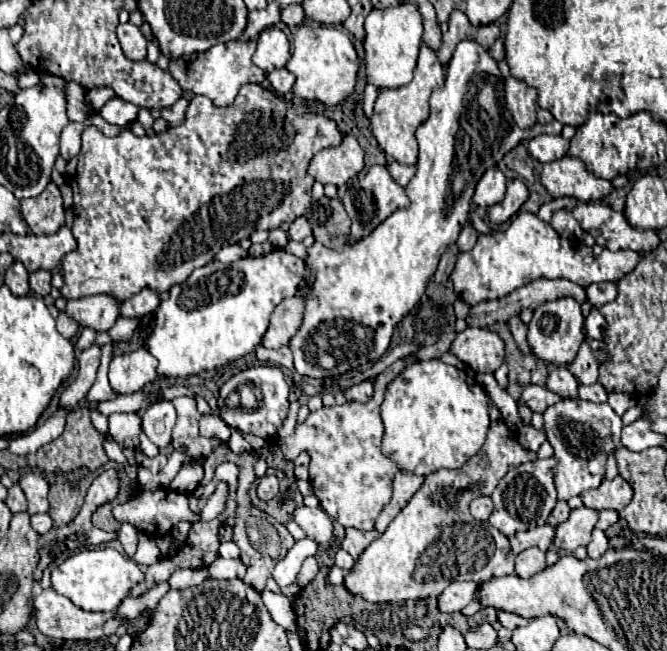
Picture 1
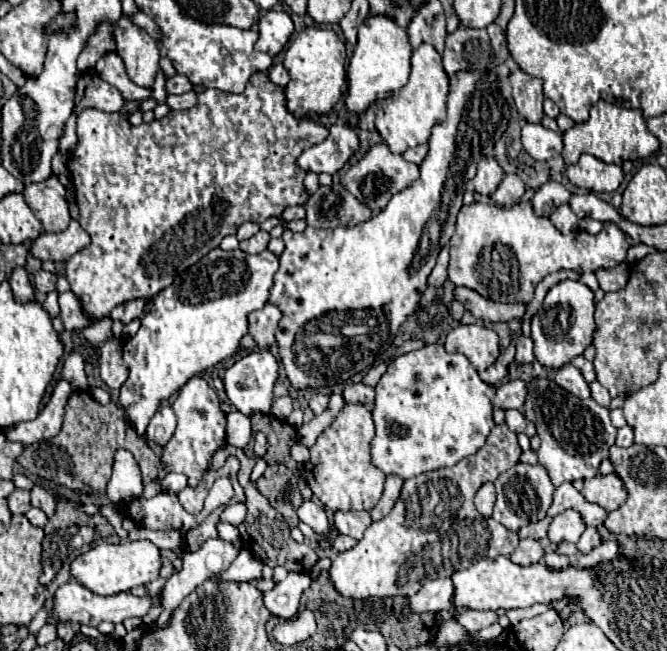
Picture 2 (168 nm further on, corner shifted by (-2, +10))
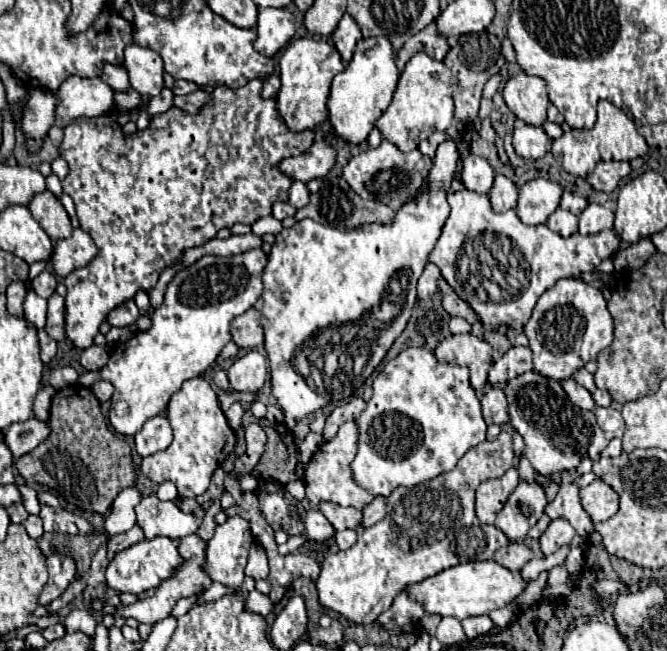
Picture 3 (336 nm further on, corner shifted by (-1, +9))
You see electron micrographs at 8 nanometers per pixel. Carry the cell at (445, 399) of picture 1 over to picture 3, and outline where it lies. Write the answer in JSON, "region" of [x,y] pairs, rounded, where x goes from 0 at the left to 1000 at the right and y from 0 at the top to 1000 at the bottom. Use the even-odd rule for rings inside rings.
{"region":[[[613,533],[589,555],[577,558],[559,585],[559,610],[532,650],[538,659],[538,690],[526,711],[529,739],[562,763],[583,763],[598,745],[622,748],[667,724],[676,724],[706,687],[727,677],[730,662],[721,637],[721,619],[703,591],[703,567],[673,558],[664,561],[634,533]]]}

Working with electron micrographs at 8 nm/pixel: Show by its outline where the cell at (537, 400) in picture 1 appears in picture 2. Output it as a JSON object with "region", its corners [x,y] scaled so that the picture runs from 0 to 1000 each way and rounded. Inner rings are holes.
{"region":[[[777,581],[777,584],[765,584],[753,593],[747,593],[738,621],[741,621],[741,627],[783,630],[786,618],[789,618],[789,608],[792,608],[792,587]]]}

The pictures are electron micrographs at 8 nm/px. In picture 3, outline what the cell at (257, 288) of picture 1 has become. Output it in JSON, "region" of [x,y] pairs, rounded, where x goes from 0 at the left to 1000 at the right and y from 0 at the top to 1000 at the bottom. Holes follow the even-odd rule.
{"region":[[[376,382],[352,395],[301,395],[289,407],[271,413],[253,435],[247,462],[232,475],[223,508],[178,530],[154,567],[118,576],[115,585],[124,594],[136,594],[148,582],[169,591],[163,650],[175,665],[202,668],[211,662],[226,641],[250,628],[253,610],[271,598],[274,585],[301,576],[319,561],[331,536],[346,524],[346,493],[376,475],[388,459],[397,407],[400,392],[391,382]]]}

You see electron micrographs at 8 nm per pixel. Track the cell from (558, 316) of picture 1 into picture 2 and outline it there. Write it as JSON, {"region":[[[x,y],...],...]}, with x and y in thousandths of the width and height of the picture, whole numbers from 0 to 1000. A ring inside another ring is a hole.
{"region":[[[843,430],[828,439],[813,464],[813,473],[798,485],[798,522],[801,547],[819,565],[840,565],[861,547],[870,547],[876,535],[888,525],[891,510],[891,452],[882,439]]]}

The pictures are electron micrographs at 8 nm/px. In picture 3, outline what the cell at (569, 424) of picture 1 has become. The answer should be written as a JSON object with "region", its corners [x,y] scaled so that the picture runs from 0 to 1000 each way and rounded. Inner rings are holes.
{"region":[[[793,570],[766,582],[754,601],[763,619],[763,650],[784,671],[787,699],[811,730],[862,720],[871,711],[874,699],[883,696],[883,680],[895,680],[895,699],[913,680],[898,659],[892,637],[886,631],[871,631],[868,625],[859,625],[835,585],[817,582],[814,576]]]}

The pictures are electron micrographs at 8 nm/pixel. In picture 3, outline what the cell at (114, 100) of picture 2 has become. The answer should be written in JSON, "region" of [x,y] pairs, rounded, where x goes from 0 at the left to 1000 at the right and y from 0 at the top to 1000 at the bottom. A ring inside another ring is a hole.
{"region":[[[103,118],[85,140],[82,192],[97,198],[115,180],[148,180],[169,164],[169,137],[148,118]]]}

